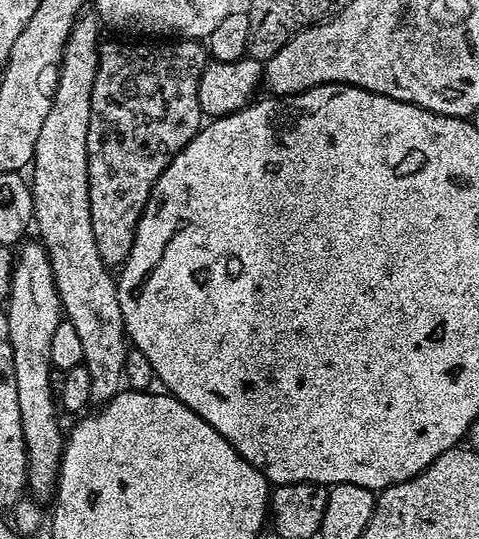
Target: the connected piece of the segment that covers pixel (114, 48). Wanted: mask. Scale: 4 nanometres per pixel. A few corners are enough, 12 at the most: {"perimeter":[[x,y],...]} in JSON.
{"perimeter":[[199,40],[100,46],[90,223],[123,266],[202,128]]}

